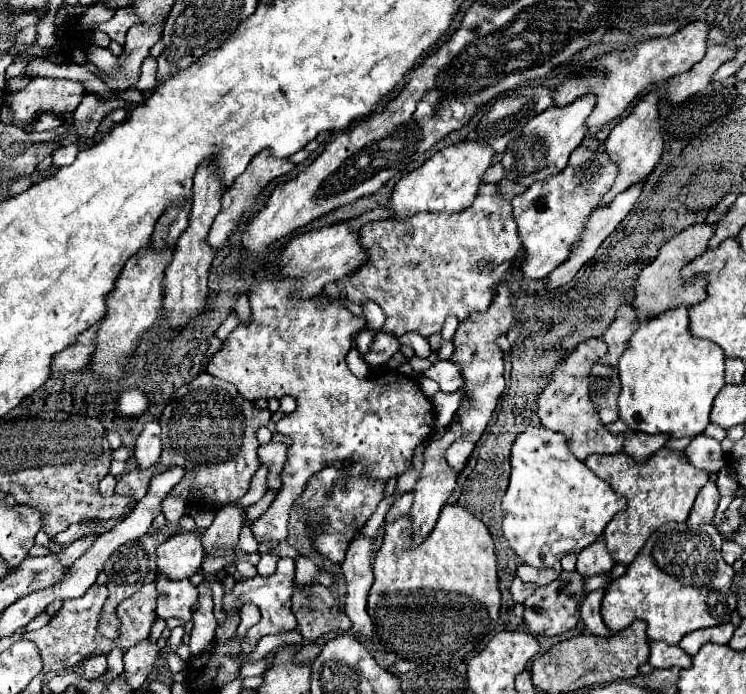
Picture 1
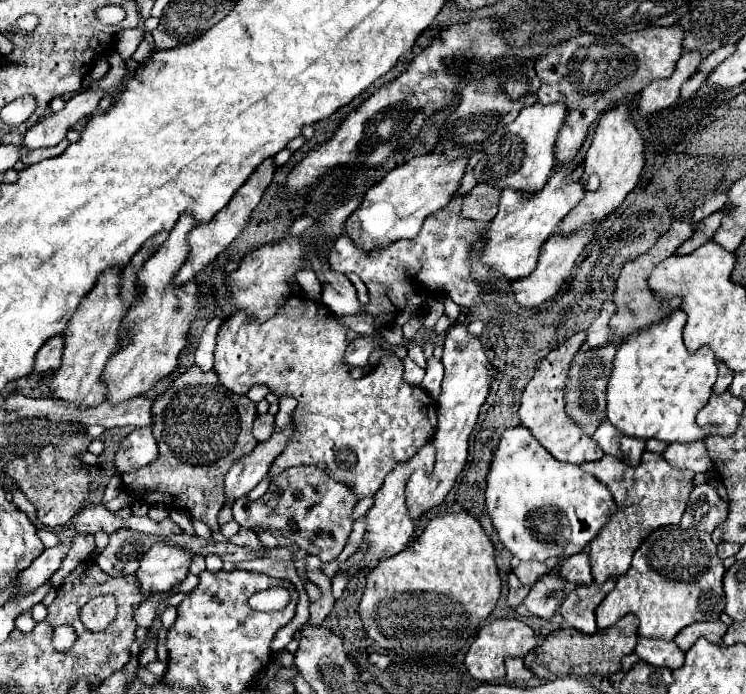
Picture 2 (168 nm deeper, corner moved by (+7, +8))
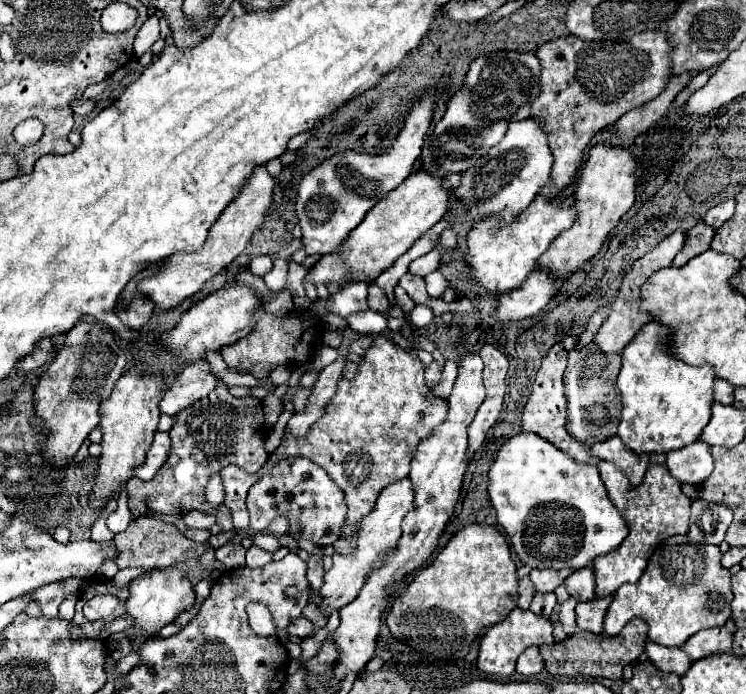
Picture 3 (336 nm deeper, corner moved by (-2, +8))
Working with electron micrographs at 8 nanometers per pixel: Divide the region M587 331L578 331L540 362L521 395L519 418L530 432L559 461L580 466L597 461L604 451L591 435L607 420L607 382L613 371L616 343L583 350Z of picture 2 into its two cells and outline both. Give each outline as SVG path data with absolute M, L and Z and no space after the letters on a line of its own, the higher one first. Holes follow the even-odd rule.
M578 331L554 350L547 353L540 362L536 373L532 377L521 395L519 418L521 425L530 429L530 432L541 444L559 461L580 466L581 463L597 461L604 456L604 451L591 435L585 433L566 411L566 385L570 372L571 361L574 356L583 350L587 331Z
M616 343L584 349L571 361L568 382L566 385L566 411L569 417L579 425L585 433L593 435L597 427L607 420L607 382L613 371L614 356L617 353Z

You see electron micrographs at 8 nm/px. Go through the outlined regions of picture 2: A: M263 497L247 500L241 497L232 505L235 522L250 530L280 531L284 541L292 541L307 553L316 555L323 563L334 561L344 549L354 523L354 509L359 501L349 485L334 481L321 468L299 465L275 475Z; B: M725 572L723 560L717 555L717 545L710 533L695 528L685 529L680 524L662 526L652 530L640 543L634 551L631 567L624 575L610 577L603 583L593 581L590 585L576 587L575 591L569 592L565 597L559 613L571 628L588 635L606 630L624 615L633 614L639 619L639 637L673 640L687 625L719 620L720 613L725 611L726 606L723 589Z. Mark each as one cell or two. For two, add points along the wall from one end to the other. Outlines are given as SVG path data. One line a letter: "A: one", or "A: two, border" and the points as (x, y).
A: one
B: two, border (617, 578), (615, 584), (601, 599), (595, 609), (594, 615), (598, 630)

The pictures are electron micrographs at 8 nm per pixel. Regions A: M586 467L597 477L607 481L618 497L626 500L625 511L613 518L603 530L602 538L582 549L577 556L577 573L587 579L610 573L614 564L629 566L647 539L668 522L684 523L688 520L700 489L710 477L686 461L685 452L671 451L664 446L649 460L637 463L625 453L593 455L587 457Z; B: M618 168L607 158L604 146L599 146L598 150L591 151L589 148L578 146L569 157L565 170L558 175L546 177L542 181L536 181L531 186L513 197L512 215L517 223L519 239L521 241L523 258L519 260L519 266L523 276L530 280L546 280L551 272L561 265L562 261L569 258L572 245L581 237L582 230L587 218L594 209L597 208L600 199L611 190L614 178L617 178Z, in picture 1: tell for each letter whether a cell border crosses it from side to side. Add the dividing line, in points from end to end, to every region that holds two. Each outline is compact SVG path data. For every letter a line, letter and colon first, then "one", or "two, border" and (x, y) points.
A: two, border (602, 538), (605, 548), (614, 563)
B: one

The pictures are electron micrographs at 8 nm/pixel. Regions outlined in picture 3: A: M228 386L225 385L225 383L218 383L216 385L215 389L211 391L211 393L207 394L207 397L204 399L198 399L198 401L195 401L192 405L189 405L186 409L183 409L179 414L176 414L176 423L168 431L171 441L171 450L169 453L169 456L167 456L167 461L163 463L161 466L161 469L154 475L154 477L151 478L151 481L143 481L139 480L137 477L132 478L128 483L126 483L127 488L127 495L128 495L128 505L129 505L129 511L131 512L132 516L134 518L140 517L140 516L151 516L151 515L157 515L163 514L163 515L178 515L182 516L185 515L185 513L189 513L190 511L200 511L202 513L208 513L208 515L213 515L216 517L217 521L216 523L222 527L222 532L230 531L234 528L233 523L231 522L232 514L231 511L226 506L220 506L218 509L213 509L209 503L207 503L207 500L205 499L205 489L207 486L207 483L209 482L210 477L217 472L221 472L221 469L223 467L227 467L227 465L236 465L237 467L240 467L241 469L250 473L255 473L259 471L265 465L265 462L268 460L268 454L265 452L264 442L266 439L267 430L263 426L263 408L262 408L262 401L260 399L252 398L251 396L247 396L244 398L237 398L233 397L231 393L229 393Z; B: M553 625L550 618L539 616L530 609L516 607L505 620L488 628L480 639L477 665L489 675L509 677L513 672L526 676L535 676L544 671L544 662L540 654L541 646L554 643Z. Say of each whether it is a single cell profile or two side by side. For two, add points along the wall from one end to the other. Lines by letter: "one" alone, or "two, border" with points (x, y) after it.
A: one
B: two, border (540, 647), (538, 645), (528, 647), (515, 661), (516, 670)

